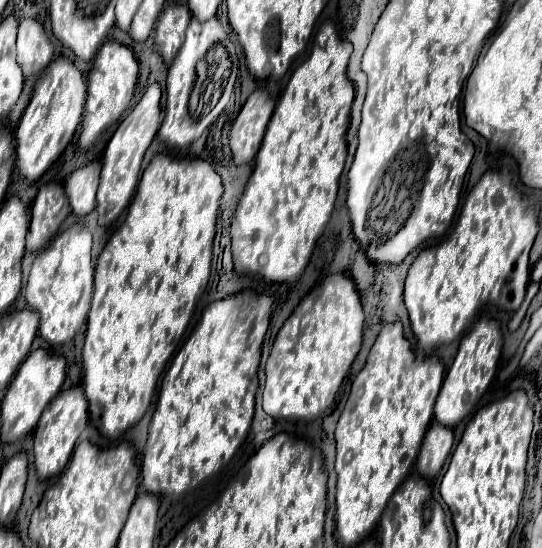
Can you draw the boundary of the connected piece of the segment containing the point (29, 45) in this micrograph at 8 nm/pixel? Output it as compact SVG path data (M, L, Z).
M23 19L17 35L17 63L21 65L23 75L29 77L41 73L51 63L53 53L53 43L43 25L35 19Z

